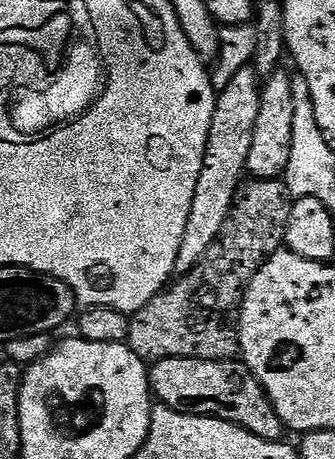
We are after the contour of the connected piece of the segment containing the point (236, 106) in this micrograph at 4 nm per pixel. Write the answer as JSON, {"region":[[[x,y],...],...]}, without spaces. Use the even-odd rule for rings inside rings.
{"region":[[[255,67],[238,70],[226,86],[217,92],[216,105],[212,107],[210,134],[206,138],[206,154],[202,158],[202,174],[198,174],[198,186],[194,186],[194,202],[190,202],[190,218],[186,218],[186,231],[182,233],[182,246],[178,246],[176,259],[177,277],[185,276],[214,246],[224,232],[226,218],[236,201],[236,192],[246,176],[250,146],[254,146],[254,126],[258,126],[258,106],[262,78]]]}

